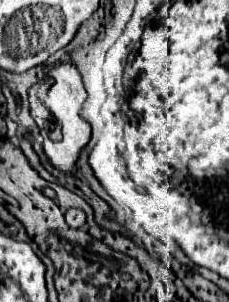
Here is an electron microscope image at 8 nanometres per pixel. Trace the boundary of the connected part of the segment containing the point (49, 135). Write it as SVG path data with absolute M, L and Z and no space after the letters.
M62 62L62 66L54 66L50 72L50 78L44 78L36 82L30 92L30 114L36 120L40 134L44 138L44 152L50 158L50 162L68 174L76 174L76 160L82 146L90 140L90 124L80 118L82 102L86 100L86 90L80 80L78 68L74 68L74 62Z

